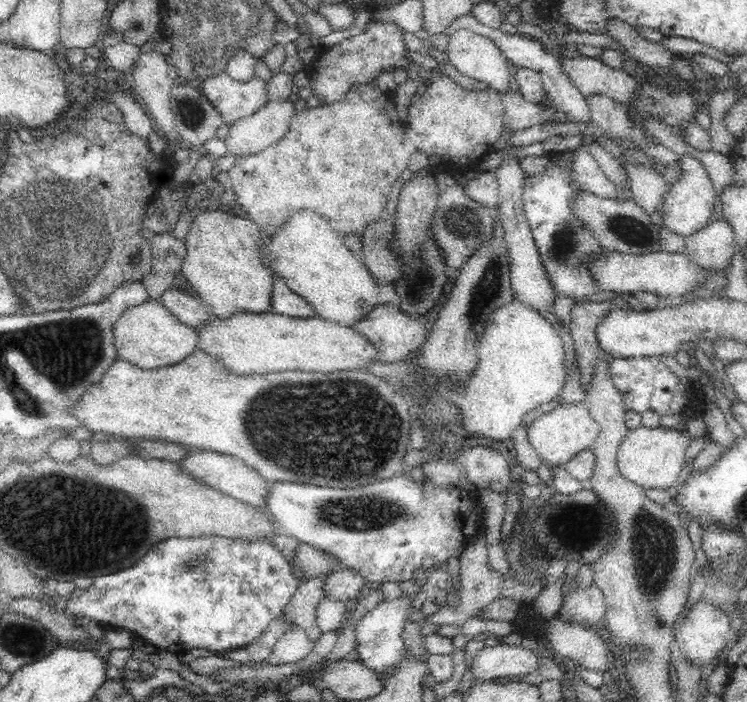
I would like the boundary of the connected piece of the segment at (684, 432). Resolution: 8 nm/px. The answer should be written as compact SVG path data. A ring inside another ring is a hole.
M700 417L690 419L689 427L686 429L647 428L640 426L628 434L628 437L620 444L617 461L618 469L625 478L634 484L638 484L643 490L648 488L668 489L677 484L680 472L686 464L686 453L694 438L707 434L705 420Z

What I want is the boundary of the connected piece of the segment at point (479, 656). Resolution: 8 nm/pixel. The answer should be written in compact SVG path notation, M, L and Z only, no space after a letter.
M499 643L494 647L484 647L469 659L469 665L477 682L490 678L514 678L534 674L540 668L538 653L522 647Z

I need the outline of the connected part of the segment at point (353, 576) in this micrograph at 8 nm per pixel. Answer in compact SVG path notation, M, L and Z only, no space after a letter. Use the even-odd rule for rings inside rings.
M344 568L323 580L323 596L334 602L346 602L356 598L364 582L365 580L354 569Z

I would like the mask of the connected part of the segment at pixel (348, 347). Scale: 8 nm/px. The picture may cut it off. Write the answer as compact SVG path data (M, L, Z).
M234 314L228 320L214 320L210 326L198 330L200 350L216 357L222 365L235 375L246 376L254 374L272 374L284 371L304 372L336 372L354 368L365 368L372 362L377 362L378 349L361 332L353 327L342 326L322 317L296 318L286 315L272 314Z

